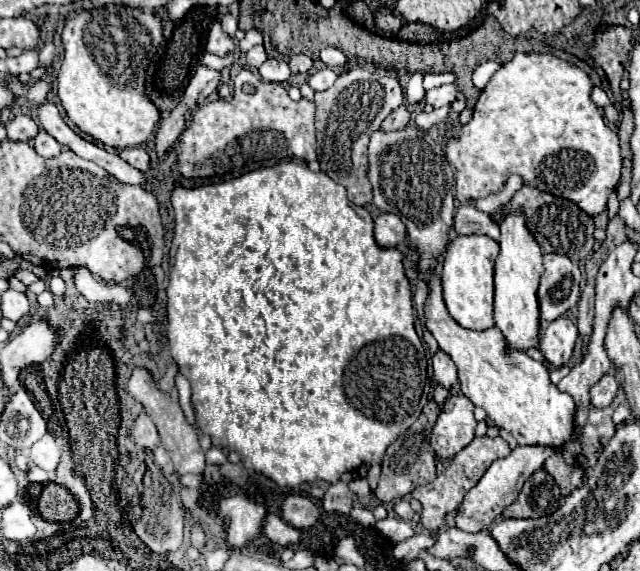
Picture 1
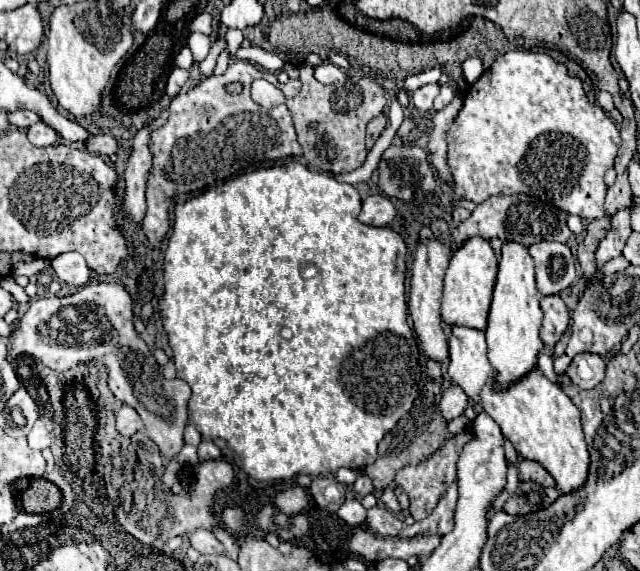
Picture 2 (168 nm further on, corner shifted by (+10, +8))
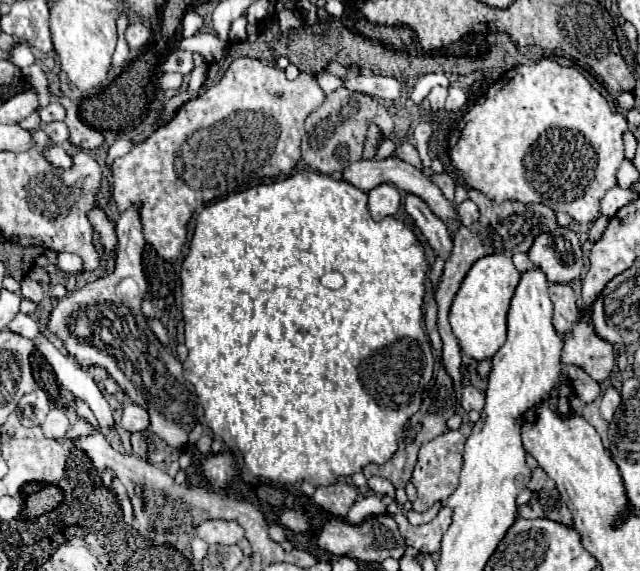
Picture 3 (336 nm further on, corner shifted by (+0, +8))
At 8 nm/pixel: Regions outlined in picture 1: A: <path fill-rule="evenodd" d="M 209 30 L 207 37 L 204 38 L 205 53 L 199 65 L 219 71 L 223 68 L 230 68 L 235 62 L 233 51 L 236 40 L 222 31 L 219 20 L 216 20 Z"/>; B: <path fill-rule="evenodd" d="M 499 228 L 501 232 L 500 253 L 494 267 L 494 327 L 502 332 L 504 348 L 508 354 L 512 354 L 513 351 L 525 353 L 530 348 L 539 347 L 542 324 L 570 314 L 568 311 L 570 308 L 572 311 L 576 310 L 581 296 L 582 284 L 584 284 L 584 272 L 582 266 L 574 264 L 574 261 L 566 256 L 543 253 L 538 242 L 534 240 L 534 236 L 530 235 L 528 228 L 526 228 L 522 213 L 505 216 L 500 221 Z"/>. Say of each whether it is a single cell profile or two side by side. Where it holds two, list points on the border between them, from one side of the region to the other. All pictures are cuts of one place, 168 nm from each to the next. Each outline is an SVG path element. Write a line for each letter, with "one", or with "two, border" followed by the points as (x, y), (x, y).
A: two, border (205, 53), (208, 52), (220, 57), (232, 53)
B: two, border (543, 253), (543, 271), (536, 292), (540, 321), (542, 323)

